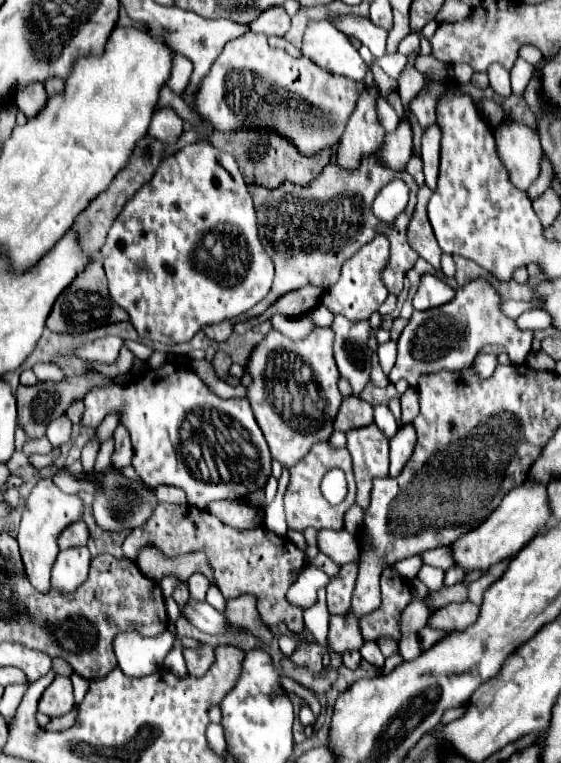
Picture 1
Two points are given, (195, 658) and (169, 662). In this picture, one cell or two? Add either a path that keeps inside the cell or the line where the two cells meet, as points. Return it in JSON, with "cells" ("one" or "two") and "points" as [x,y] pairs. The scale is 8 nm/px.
{"cells":"two","points":[[183,648],[183,655],[186,660],[189,676]]}

